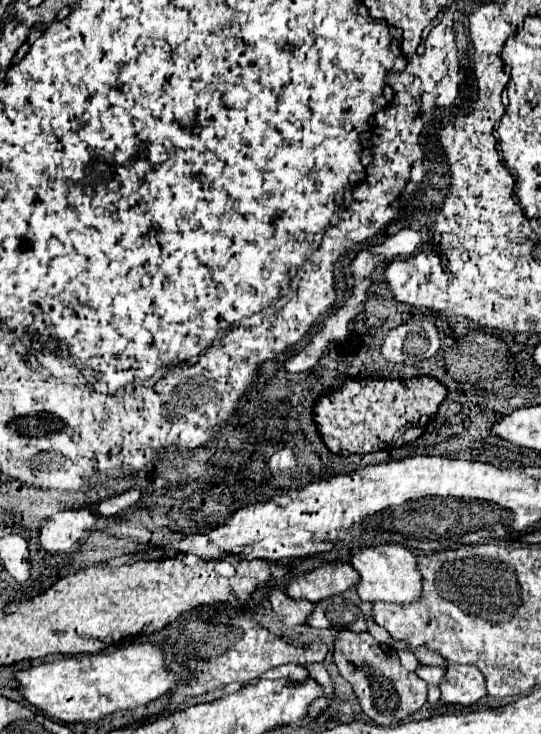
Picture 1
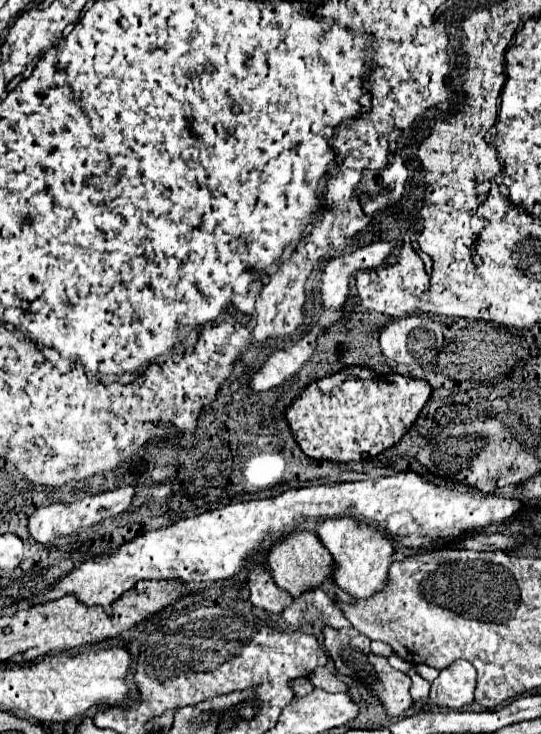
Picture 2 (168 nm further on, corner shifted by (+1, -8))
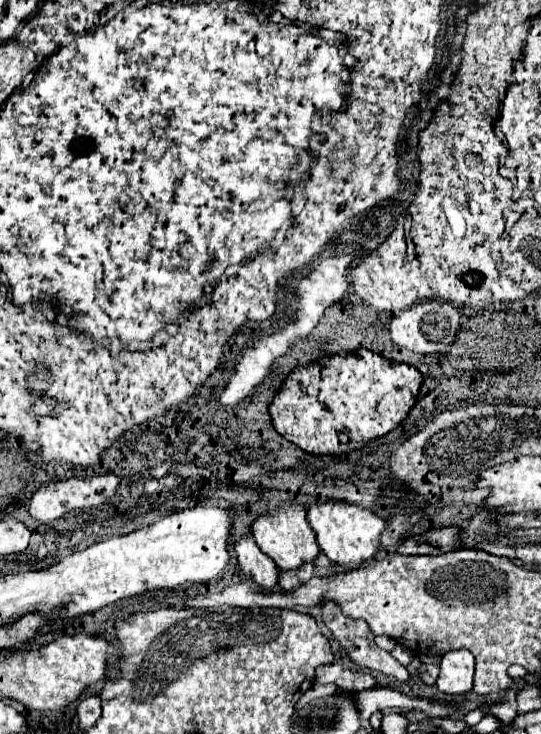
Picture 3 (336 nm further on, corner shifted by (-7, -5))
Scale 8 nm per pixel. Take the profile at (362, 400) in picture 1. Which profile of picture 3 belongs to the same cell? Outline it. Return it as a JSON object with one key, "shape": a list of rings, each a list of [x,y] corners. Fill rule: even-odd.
{"shape":[[[358,349],[354,353],[322,357],[316,363],[290,371],[268,411],[272,427],[290,443],[316,455],[340,455],[396,429],[414,407],[420,385],[422,375],[416,367]],[[338,431],[348,435],[346,445],[338,443]]]}

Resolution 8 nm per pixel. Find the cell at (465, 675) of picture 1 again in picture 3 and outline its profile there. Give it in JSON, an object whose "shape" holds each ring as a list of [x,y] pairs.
{"shape":[[[468,649],[448,651],[446,655],[442,655],[436,687],[448,695],[466,693],[472,689],[472,677],[474,677],[472,653]]]}

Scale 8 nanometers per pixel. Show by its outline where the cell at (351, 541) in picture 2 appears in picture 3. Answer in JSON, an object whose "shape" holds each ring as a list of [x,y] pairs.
{"shape":[[[350,501],[314,503],[306,511],[306,519],[316,533],[320,549],[328,555],[328,559],[332,563],[352,565],[352,567],[362,565],[364,561],[368,561],[378,551],[380,535],[386,527],[386,521],[380,519],[374,511],[368,511],[368,509],[354,505]]]}

